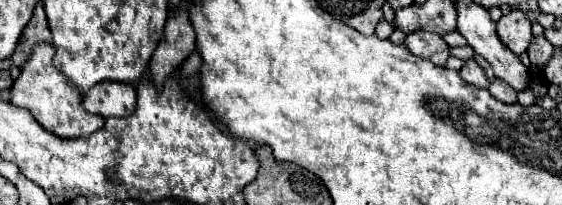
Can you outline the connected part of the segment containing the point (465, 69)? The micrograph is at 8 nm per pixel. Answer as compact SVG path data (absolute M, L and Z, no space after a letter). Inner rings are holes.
M450 57L450 59L446 61L446 67L458 71L458 75L460 75L466 83L470 83L470 85L476 85L476 87L480 87L480 89L488 89L488 87L490 87L490 81L488 81L484 69L482 69L476 61L472 61L472 59L464 61L464 59L458 59L458 57Z

